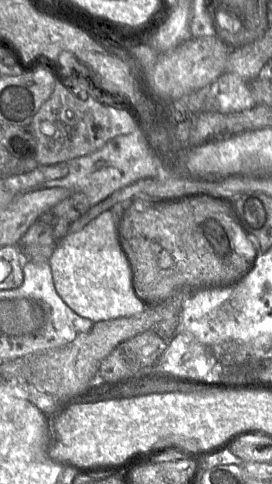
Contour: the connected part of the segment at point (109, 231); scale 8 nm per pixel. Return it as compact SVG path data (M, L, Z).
M102 212L79 231L61 239L49 264L56 292L76 314L94 323L141 314L147 307L136 295L132 284L132 270L121 245L121 235L112 212Z

